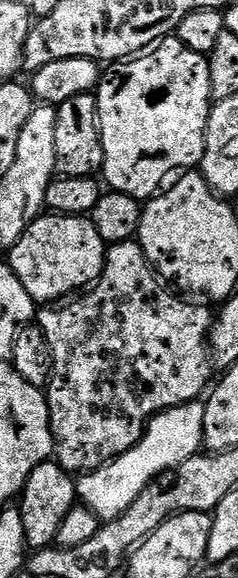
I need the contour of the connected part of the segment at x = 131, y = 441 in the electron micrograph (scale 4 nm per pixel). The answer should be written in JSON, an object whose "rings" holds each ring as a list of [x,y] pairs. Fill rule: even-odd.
{"rings":[[[136,240],[124,241],[118,245],[108,246],[105,254],[105,270],[101,272],[101,277],[96,285],[88,291],[82,292],[80,296],[68,303],[61,303],[56,307],[42,308],[45,310],[42,313],[40,310],[36,314],[35,324],[37,328],[43,331],[43,335],[47,335],[47,343],[53,352],[53,374],[47,386],[47,400],[49,403],[49,422],[53,428],[55,442],[55,460],[58,465],[63,467],[63,471],[74,475],[84,475],[108,465],[119,455],[131,451],[131,447],[135,447],[135,443],[139,443],[139,439],[145,434],[146,427],[158,413],[166,413],[169,409],[186,405],[188,401],[196,401],[210,388],[211,382],[214,380],[211,330],[215,322],[215,313],[208,309],[208,307],[210,308],[208,304],[205,304],[206,306],[192,305],[191,302],[184,301],[183,298],[176,297],[173,293],[168,293],[165,288],[167,288],[166,282],[162,280],[157,270],[145,258],[141,244]]]}

